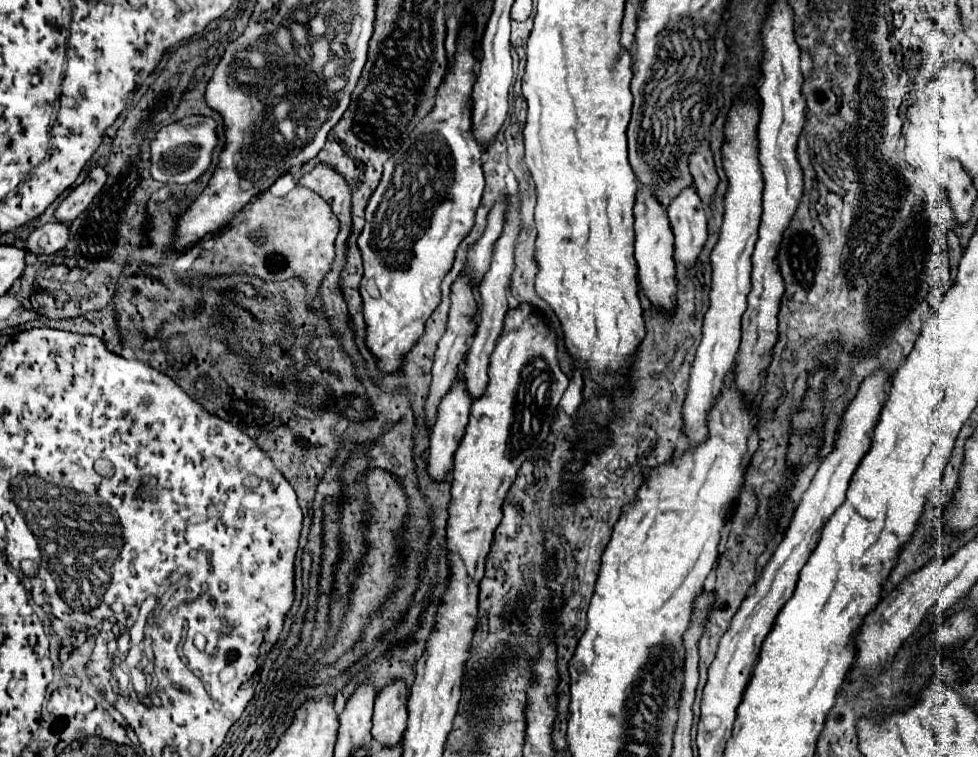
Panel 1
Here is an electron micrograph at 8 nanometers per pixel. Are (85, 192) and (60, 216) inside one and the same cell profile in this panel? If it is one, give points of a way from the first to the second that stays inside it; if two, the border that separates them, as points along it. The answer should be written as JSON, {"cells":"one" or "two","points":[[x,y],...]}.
{"cells":"one","points":[[64,208]]}

